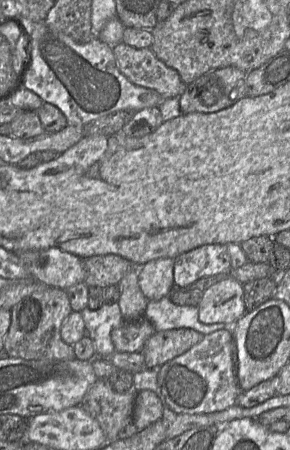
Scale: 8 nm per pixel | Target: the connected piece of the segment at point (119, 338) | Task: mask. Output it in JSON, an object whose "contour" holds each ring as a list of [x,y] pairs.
{"contour":[[[145,317],[135,321],[123,321],[111,332],[115,351],[142,352],[147,340],[157,331],[153,324]]]}

